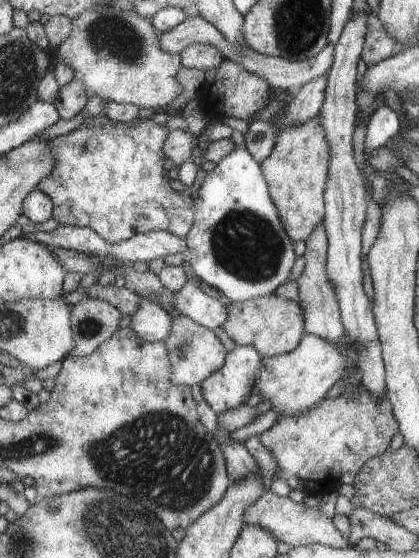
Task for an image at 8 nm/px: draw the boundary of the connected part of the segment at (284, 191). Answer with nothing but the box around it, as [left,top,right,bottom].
[260,116,331,240]

